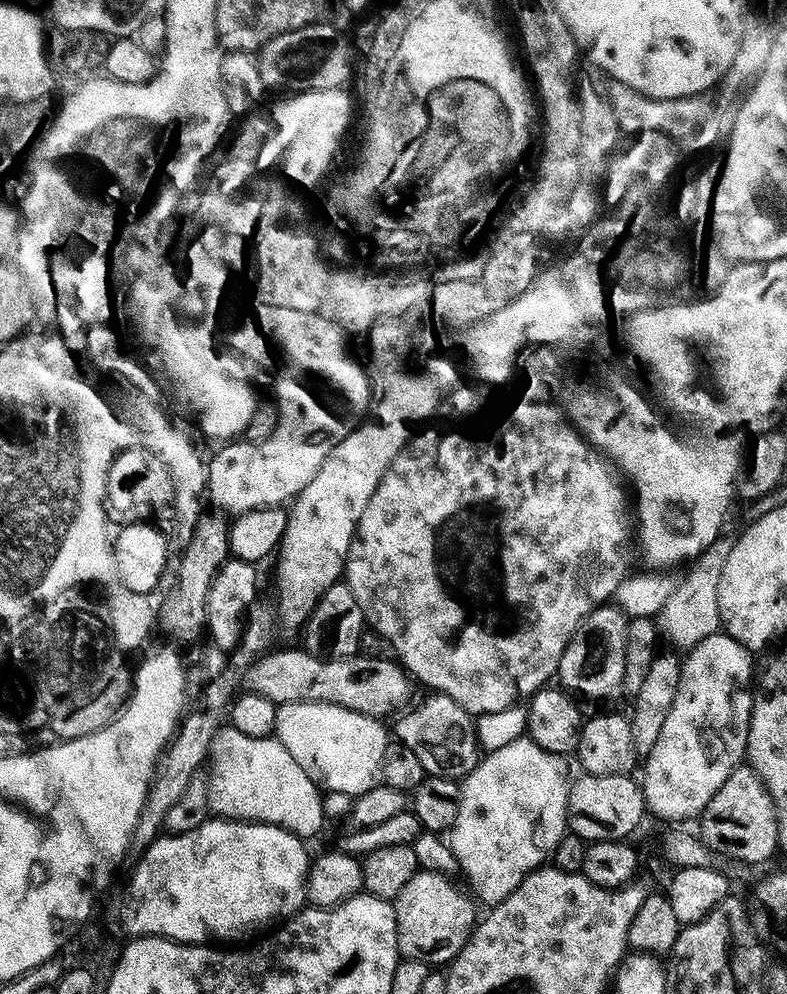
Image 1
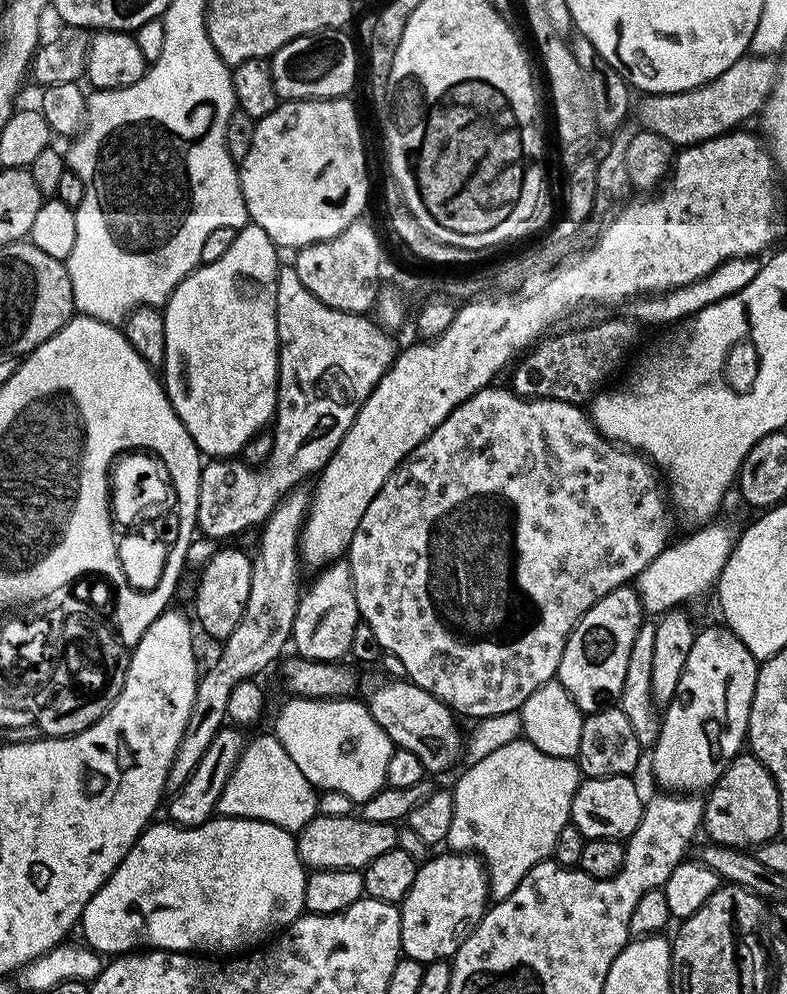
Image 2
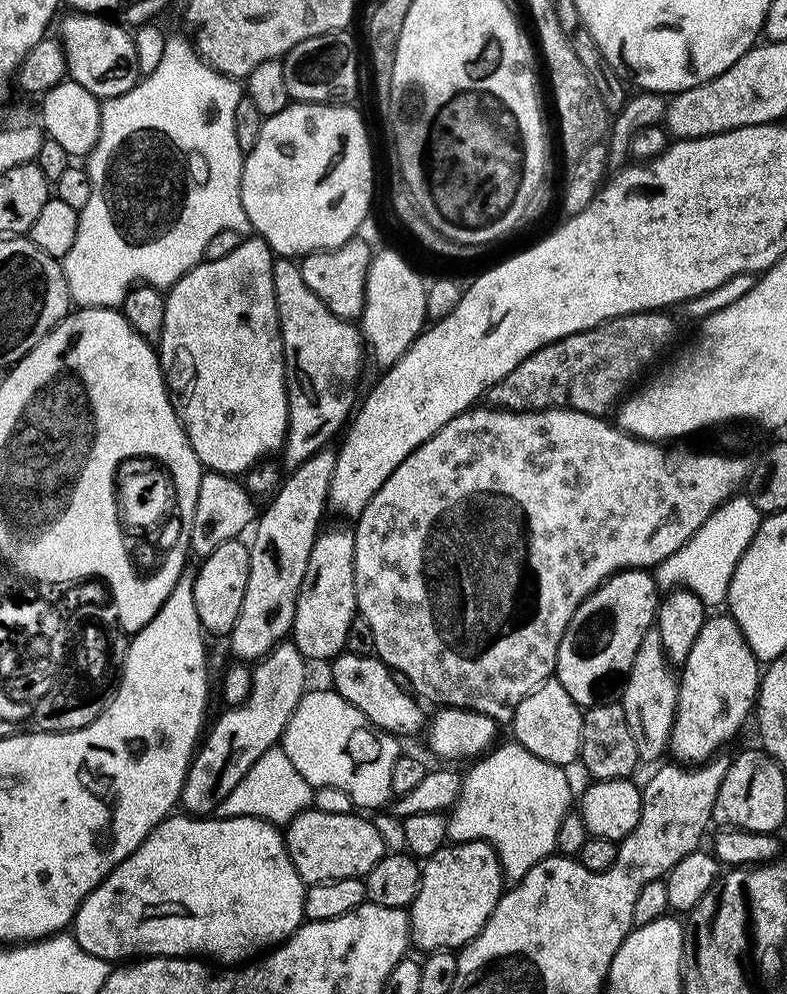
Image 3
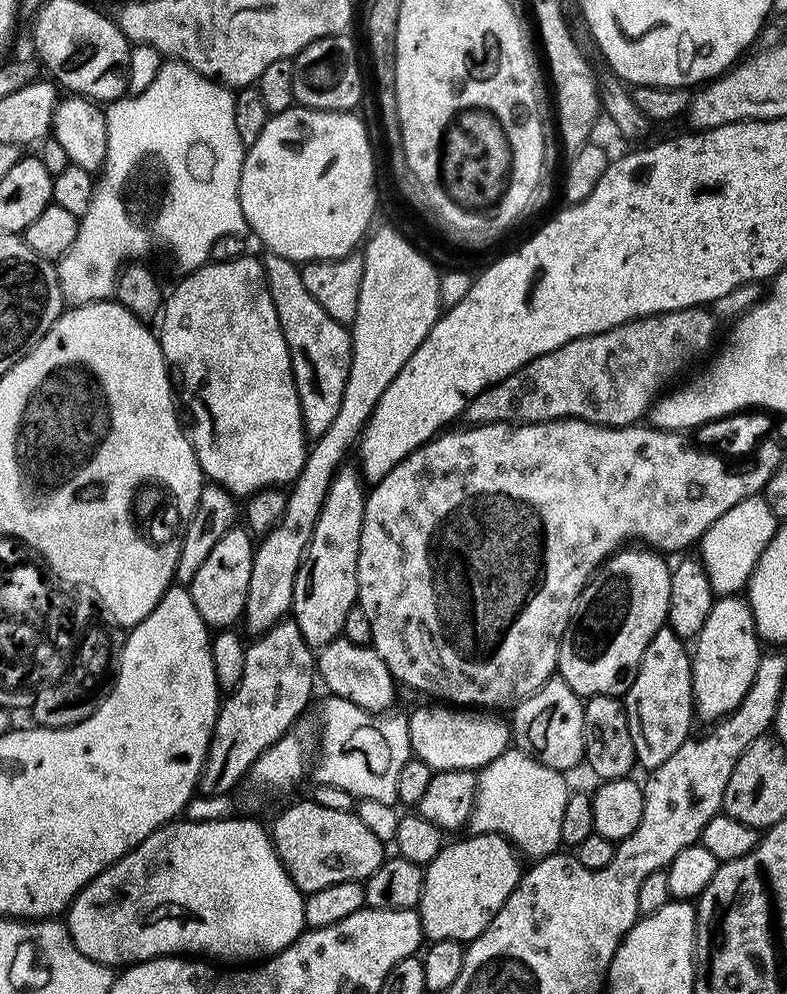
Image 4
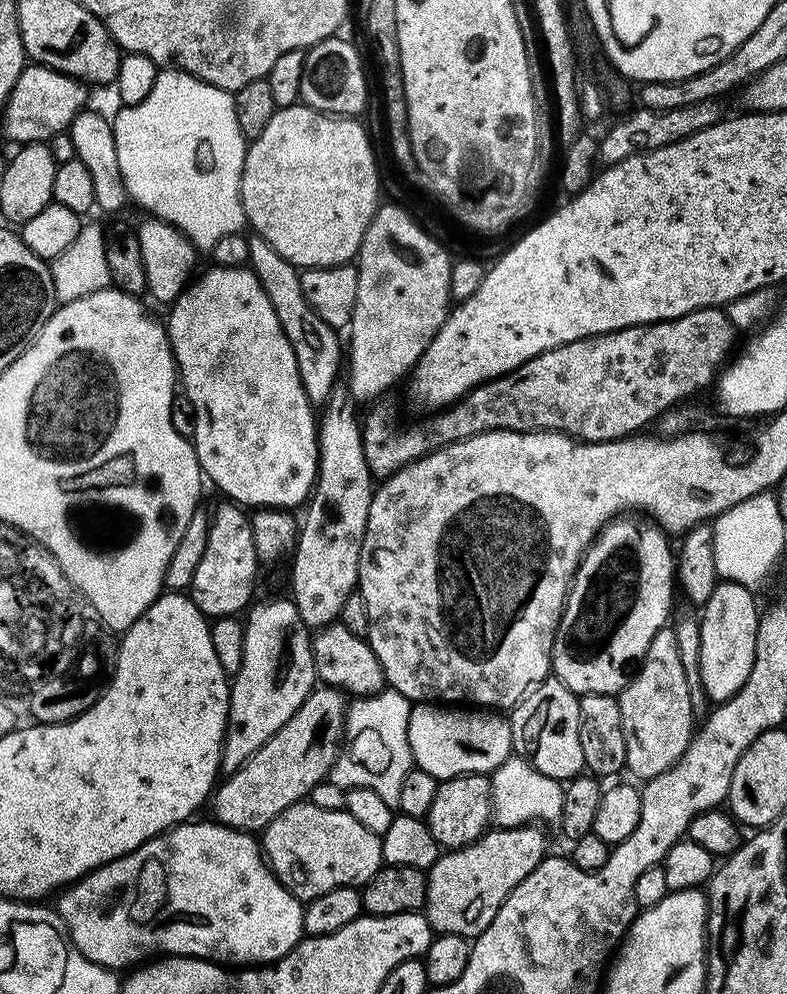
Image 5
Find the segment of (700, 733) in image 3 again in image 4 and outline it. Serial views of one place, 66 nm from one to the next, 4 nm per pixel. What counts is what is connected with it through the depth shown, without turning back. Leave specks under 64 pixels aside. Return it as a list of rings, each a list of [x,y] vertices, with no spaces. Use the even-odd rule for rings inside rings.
[[[724,594],[713,599],[710,614],[706,614],[706,622],[702,630],[694,638],[696,652],[691,653],[692,657],[692,702],[694,712],[707,722],[721,720],[729,716],[731,712],[746,698],[750,686],[754,682],[754,674],[758,674],[758,662],[762,655],[762,641],[756,635],[756,620],[752,617],[750,605],[747,599],[736,594]]]

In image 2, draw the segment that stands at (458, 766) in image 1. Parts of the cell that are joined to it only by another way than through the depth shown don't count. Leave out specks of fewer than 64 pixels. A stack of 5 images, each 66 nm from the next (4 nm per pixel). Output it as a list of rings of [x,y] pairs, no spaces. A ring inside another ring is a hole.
[[[407,679],[384,680],[366,697],[369,714],[386,730],[395,747],[410,750],[422,761],[425,773],[444,772],[455,766],[462,756],[457,713],[437,696],[422,690]]]

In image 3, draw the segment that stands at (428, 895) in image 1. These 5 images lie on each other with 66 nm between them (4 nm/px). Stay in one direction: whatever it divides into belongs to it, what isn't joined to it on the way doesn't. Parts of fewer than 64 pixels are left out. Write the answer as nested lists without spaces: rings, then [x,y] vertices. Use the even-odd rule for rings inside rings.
[[[484,840],[447,843],[439,848],[420,869],[420,885],[411,908],[407,909],[410,922],[411,943],[421,948],[421,953],[459,950],[486,926],[490,914],[494,914],[494,906],[498,906],[500,897],[506,891],[506,879],[503,866],[500,865],[499,854],[491,844]]]

